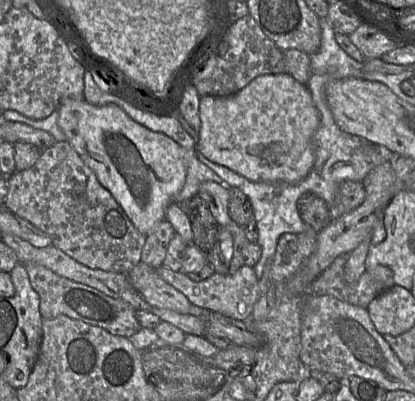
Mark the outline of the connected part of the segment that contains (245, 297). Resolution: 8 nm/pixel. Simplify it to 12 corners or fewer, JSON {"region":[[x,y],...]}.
{"region":[[253,267],[193,281],[157,274],[190,303],[247,322],[260,297]]}

